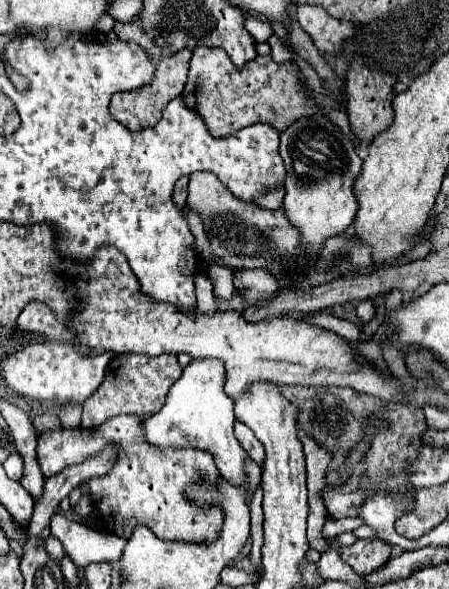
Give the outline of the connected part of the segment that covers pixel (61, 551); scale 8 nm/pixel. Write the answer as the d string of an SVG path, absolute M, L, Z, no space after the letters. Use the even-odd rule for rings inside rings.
M49 536L49 538L45 540L45 550L47 550L47 554L49 554L57 564L61 564L61 560L63 560L63 556L65 556L65 548L63 548L63 544L59 542L59 538Z

